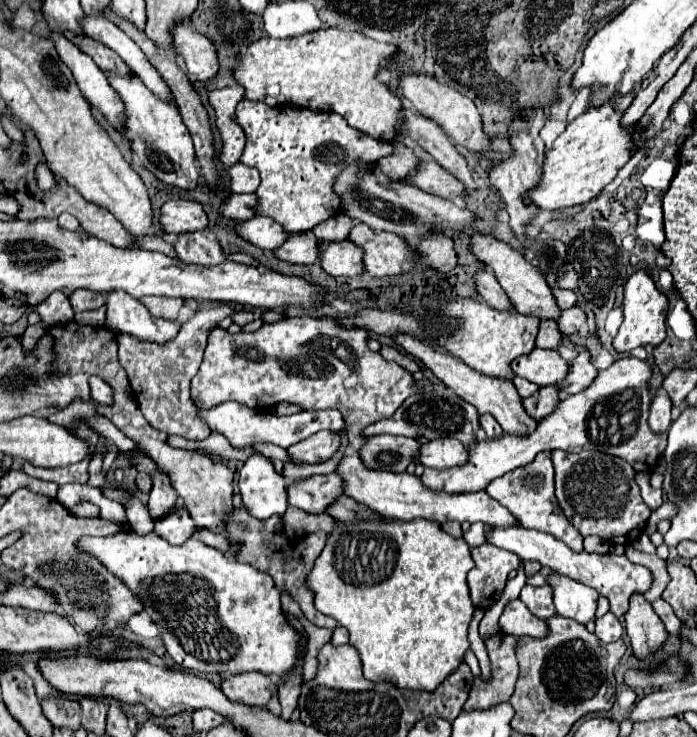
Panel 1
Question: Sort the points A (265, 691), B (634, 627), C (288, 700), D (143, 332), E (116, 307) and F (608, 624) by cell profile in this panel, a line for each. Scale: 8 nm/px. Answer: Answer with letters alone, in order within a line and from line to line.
A
B
C
D E
F

